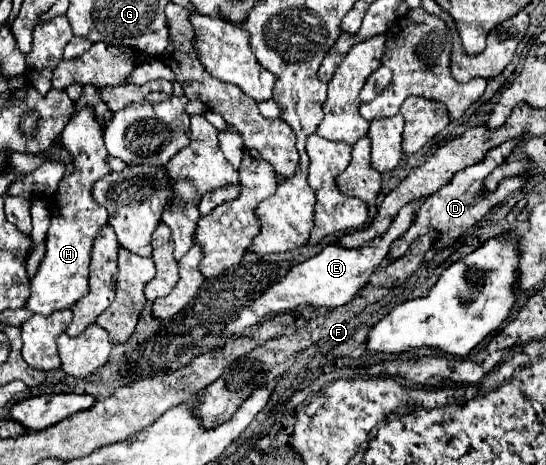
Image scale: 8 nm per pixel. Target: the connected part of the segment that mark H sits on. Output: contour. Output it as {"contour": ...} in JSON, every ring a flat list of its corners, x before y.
{"contour":[[90,108,80,110,72,116,62,132,62,144,72,152,72,172,64,176,58,184,52,202,52,222,46,236,46,256,32,278,32,294,26,302,26,308,34,314,52,314,56,310,70,308,88,292,88,266,92,254,92,240,100,234,100,228,108,222,108,212,92,202,90,188,92,184,110,172,104,158,108,156,102,132,98,122,94,120,94,112]]}

